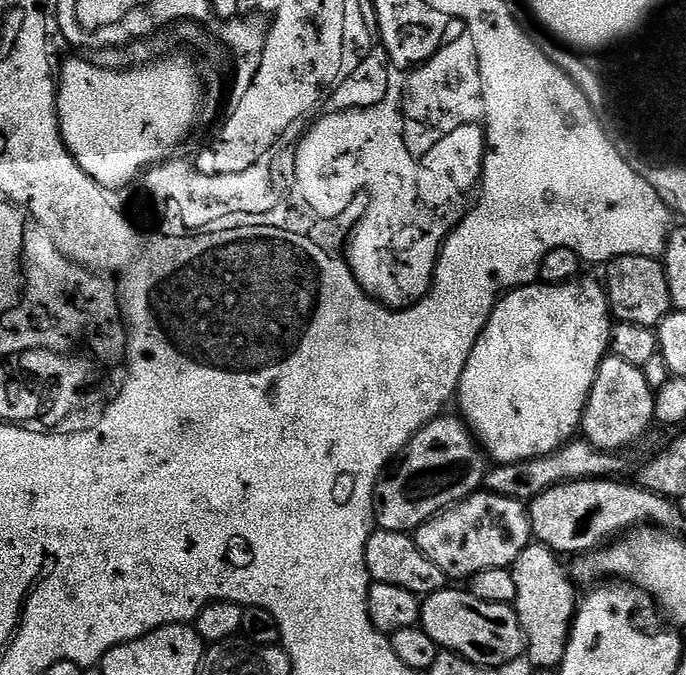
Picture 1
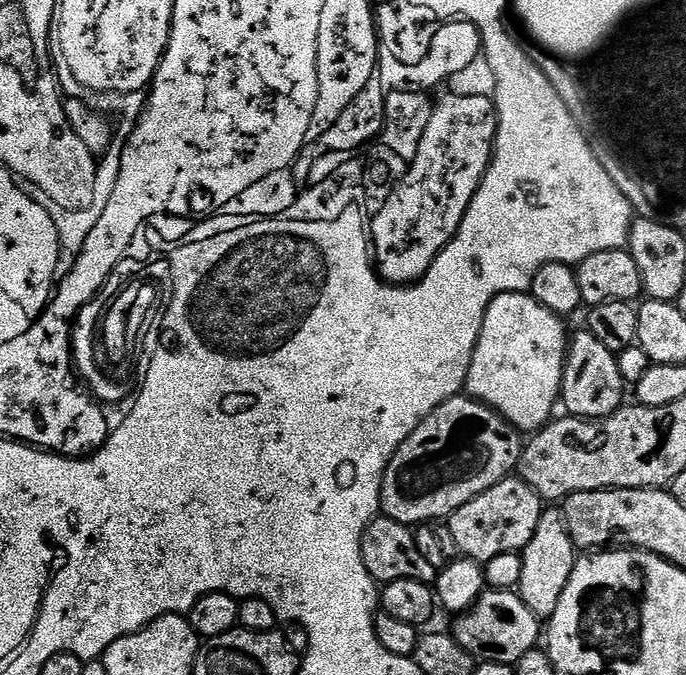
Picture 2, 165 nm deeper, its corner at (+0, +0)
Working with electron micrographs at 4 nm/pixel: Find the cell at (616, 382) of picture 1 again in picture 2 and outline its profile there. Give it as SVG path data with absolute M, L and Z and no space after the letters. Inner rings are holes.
M587 330L571 337L568 346L568 359L564 361L564 381L560 387L562 408L572 418L601 420L613 416L625 403L624 387L626 381L620 373L620 360L594 334Z

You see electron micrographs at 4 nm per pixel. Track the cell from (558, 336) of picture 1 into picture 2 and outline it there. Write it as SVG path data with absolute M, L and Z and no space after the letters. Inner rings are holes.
M507 292L506 294L498 294L494 298L494 302L490 302L490 306L486 310L486 318L482 322L482 330L480 337L476 343L476 349L472 355L470 362L470 370L468 371L468 382L466 392L471 399L478 400L480 403L493 408L495 412L499 412L513 428L524 434L535 434L553 419L552 411L558 408L560 400L560 387L564 381L564 361L568 359L568 346L570 343L570 332L564 329L565 321L559 316L555 316L550 310L546 310L546 306L542 306L528 292Z

